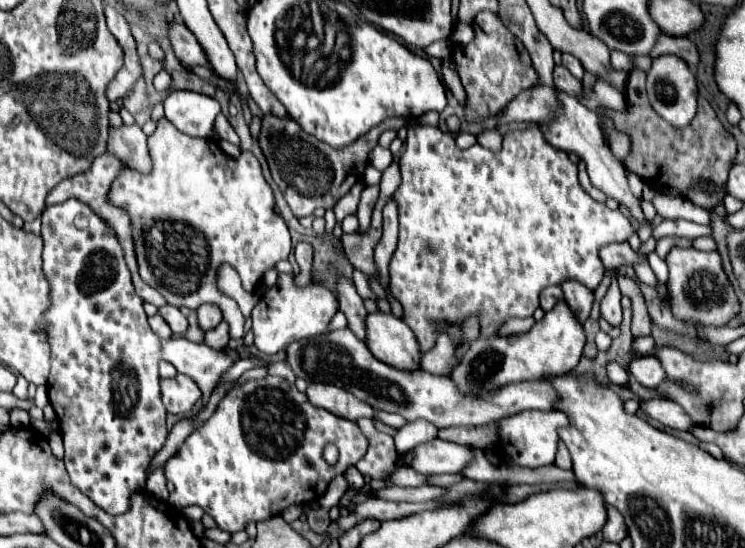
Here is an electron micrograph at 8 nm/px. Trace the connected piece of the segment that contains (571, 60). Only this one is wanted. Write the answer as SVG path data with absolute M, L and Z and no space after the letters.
M563 53L563 65L571 71L573 77L577 77L577 79L583 77L583 65L577 61L577 57L573 57L569 53Z

